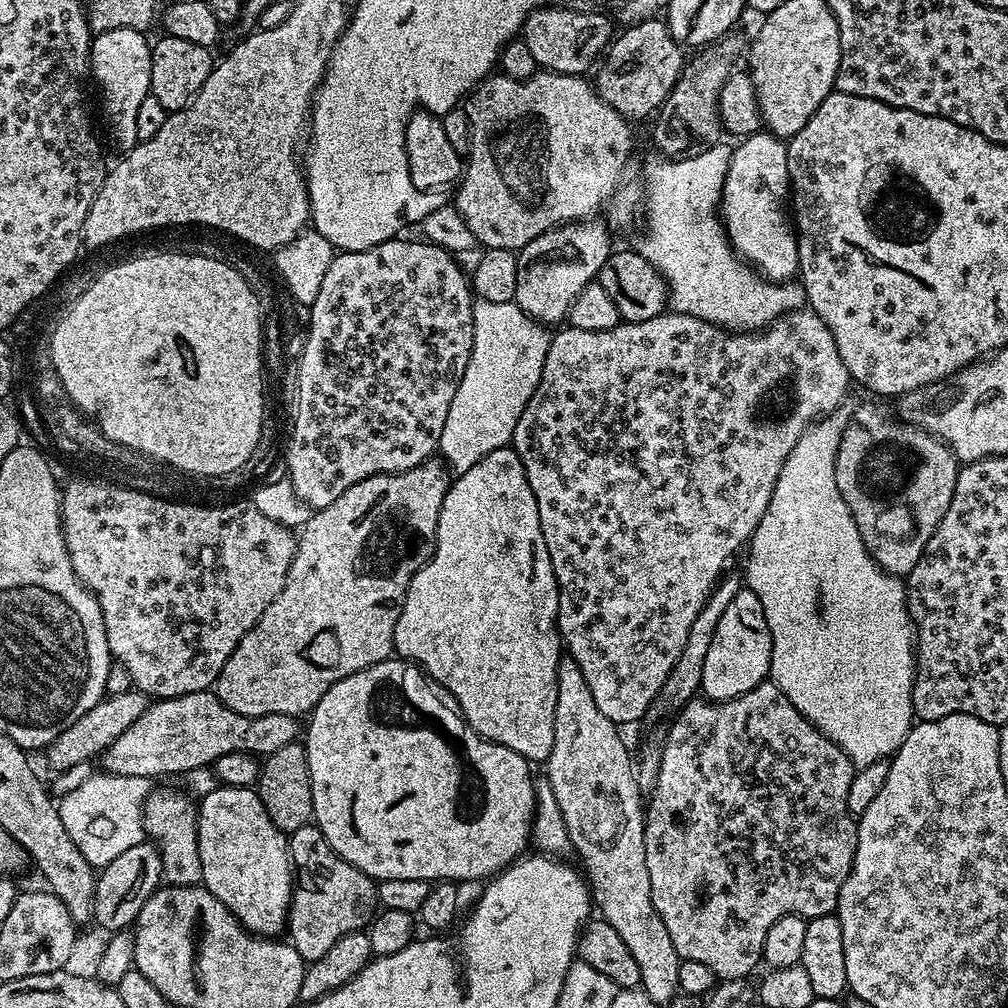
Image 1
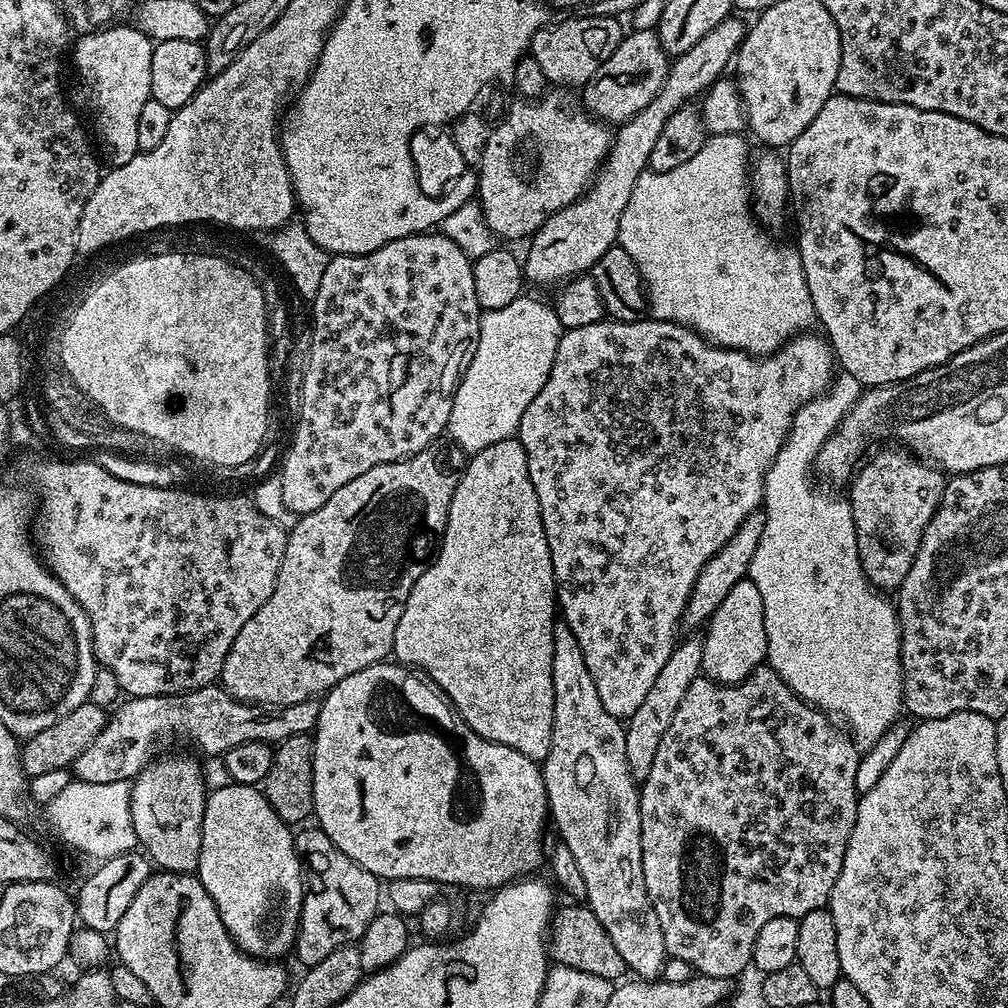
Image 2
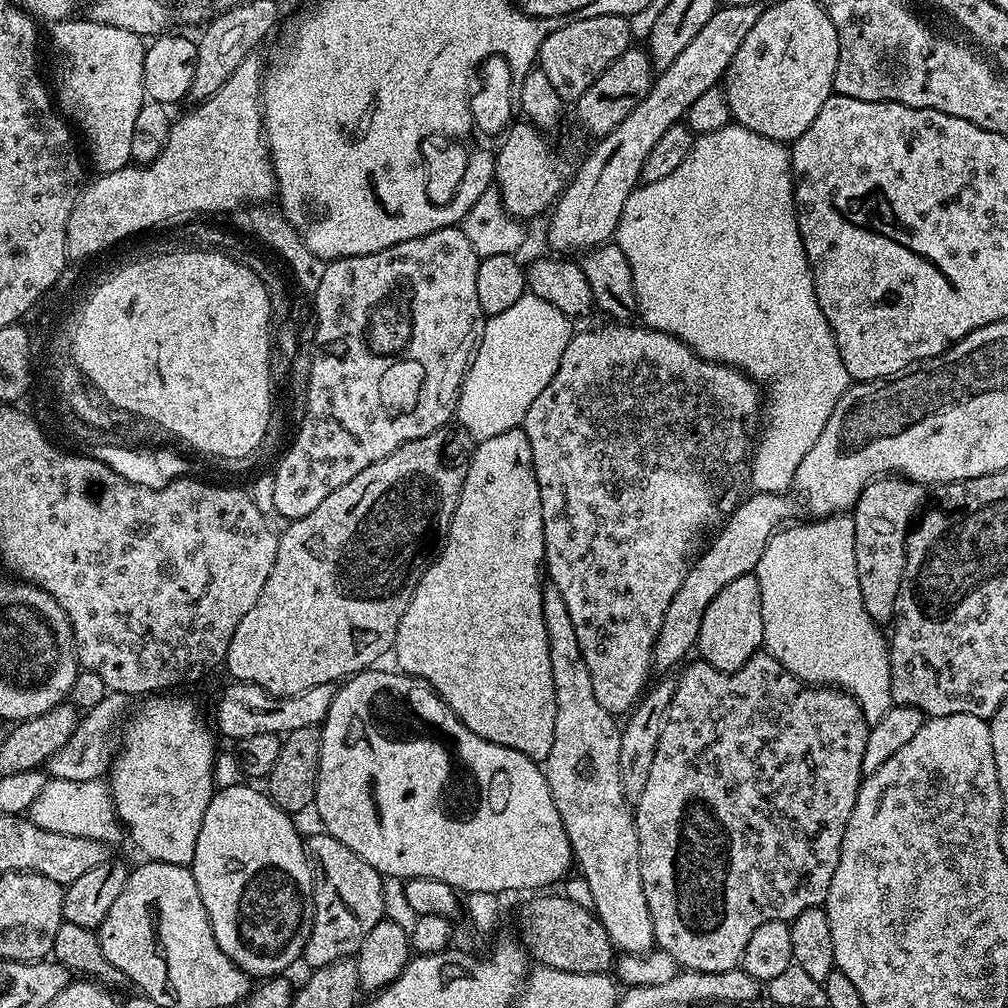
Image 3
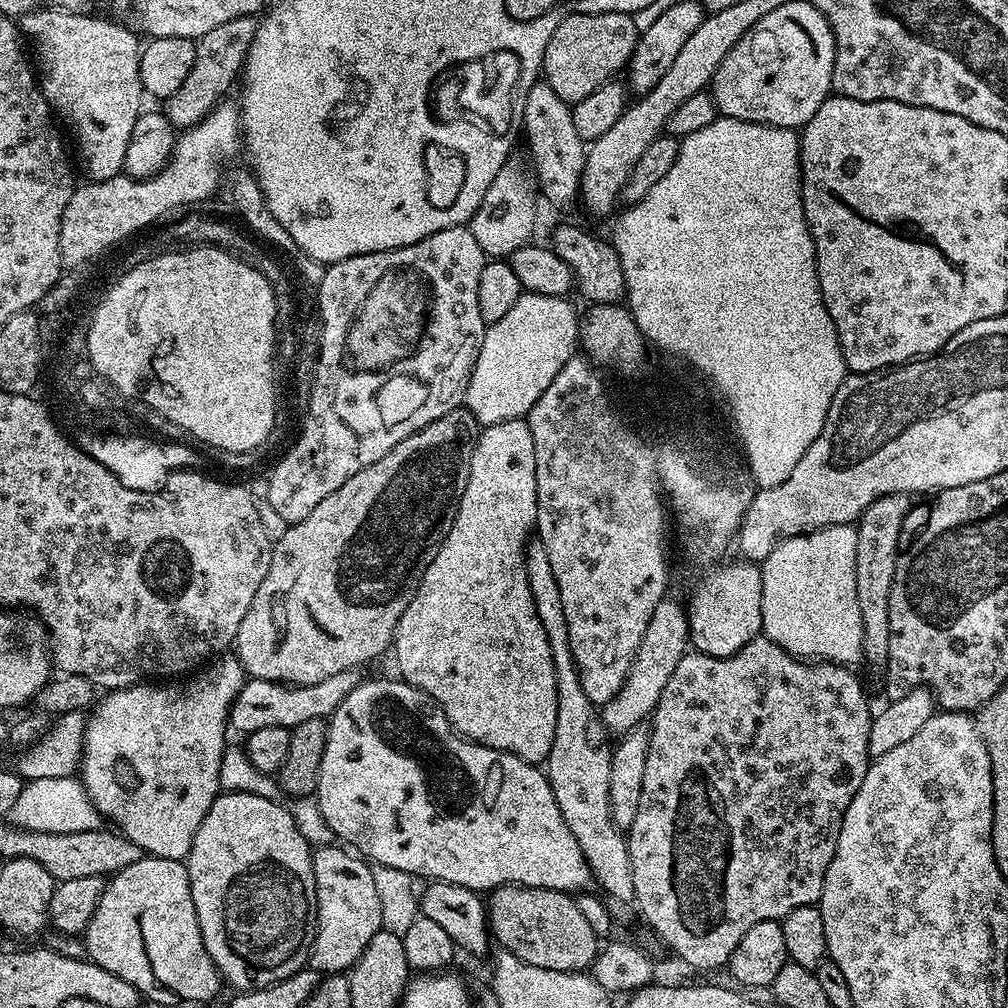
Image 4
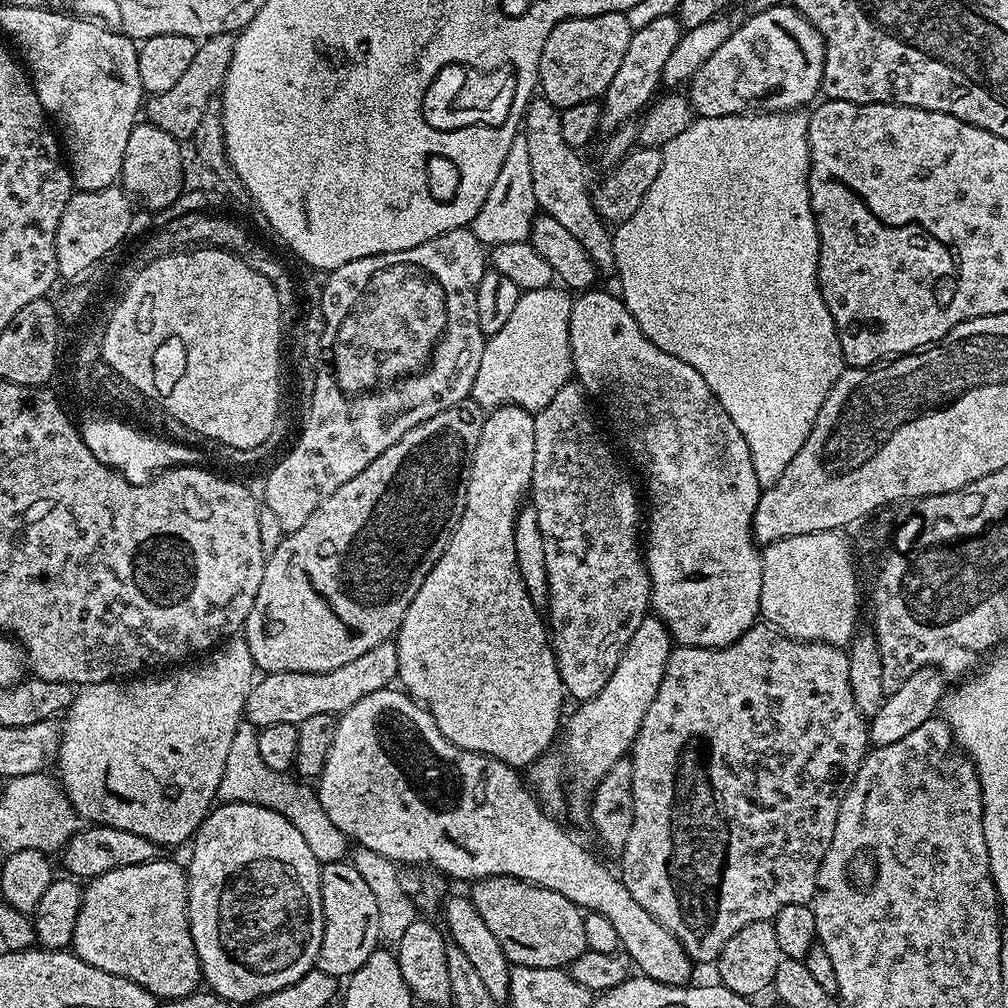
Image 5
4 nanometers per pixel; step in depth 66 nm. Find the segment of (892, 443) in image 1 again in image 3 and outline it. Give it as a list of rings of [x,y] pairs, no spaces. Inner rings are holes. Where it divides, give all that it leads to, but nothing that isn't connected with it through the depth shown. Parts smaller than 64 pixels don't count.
[[[889,474],[867,484],[850,513],[854,522],[854,559],[862,601],[870,618],[879,626],[891,625],[894,602],[906,566],[908,534],[913,531],[918,513],[925,507],[924,492],[925,485]]]

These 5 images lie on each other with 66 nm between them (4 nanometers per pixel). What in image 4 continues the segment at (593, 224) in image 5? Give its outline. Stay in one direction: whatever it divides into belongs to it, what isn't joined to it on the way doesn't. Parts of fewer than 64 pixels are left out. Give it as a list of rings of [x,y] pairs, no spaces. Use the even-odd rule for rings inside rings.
[[[546,82],[530,86],[530,94],[522,96],[522,124],[528,148],[532,151],[532,162],[536,166],[536,176],[540,179],[538,192],[552,204],[577,203],[580,195],[580,179],[584,169],[586,141],[574,130],[574,118],[570,105]]]

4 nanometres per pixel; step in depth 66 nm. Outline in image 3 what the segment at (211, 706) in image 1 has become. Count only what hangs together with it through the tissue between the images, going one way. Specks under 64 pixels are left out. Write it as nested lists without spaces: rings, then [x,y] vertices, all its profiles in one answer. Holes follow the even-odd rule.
[[[232,682],[229,685],[216,704],[215,731],[229,736],[232,742],[250,738],[250,734],[287,734],[323,725],[330,710],[330,702],[336,696],[336,688],[331,684],[314,686],[297,696],[271,696],[253,684]],[[109,691],[98,702],[98,706],[87,709],[80,717],[80,723],[76,725],[74,734],[48,760],[46,772],[53,780],[65,780],[66,782],[90,782],[91,780],[100,780],[107,773],[114,759],[114,744],[112,748],[112,731],[116,728],[116,719],[120,715],[125,715],[124,707],[130,704],[129,697],[123,692]]]

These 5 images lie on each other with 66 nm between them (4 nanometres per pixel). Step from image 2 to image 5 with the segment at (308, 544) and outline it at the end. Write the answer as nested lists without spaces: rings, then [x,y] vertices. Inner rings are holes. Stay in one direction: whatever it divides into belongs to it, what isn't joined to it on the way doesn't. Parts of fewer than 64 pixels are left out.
[[[469,398],[434,414],[426,422],[414,426],[390,450],[378,454],[362,474],[350,478],[330,498],[306,518],[303,526],[298,530],[287,533],[283,537],[277,549],[267,553],[264,561],[264,573],[262,574],[262,586],[258,586],[258,598],[254,598],[254,606],[248,615],[248,621],[244,623],[243,631],[250,646],[250,654],[254,658],[257,669],[261,673],[269,672],[332,672],[338,666],[344,666],[346,662],[352,662],[354,658],[360,658],[379,644],[389,641],[400,631],[400,623],[410,606],[414,602],[414,594],[422,590],[422,582],[430,570],[442,558],[454,530],[460,525],[462,510],[466,506],[466,486],[470,478],[470,466],[474,462],[474,450],[478,450],[478,434],[482,434],[484,425],[485,409],[481,408],[475,400]]]

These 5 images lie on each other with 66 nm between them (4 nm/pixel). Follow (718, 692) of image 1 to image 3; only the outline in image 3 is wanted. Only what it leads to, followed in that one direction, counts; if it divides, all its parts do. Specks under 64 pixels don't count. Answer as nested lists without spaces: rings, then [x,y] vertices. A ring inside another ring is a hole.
[[[755,575],[734,578],[734,582],[730,582],[710,602],[710,606],[706,606],[706,614],[702,614],[702,626],[696,639],[699,655],[710,666],[733,672],[761,651],[763,642],[762,602]]]

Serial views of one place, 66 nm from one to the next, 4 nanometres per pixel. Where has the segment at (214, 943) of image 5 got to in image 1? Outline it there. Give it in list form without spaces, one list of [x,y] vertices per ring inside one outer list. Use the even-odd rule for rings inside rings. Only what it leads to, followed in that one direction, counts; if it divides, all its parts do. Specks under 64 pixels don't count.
[[[217,786],[213,792],[202,797],[196,817],[198,830],[198,858],[202,858],[202,884],[226,910],[236,916],[241,928],[255,936],[276,938],[285,931],[288,908],[292,904],[294,869],[288,850],[289,837],[270,822],[266,806],[262,806],[260,795],[252,788],[230,788]]]

